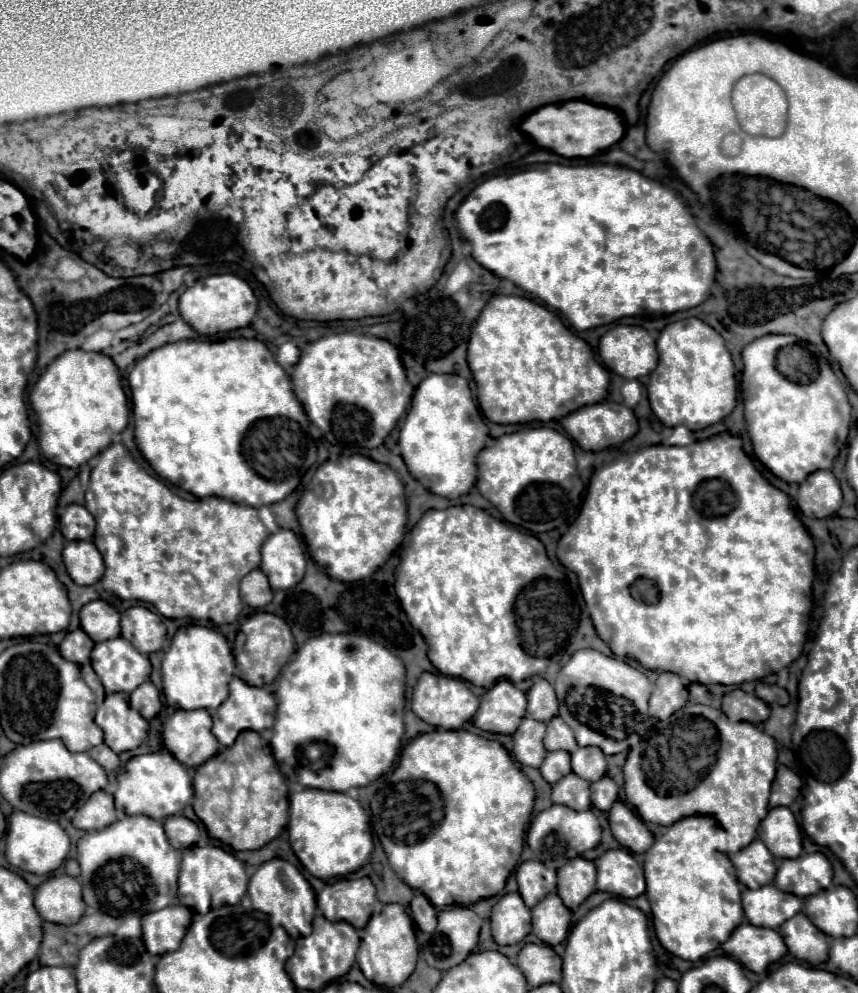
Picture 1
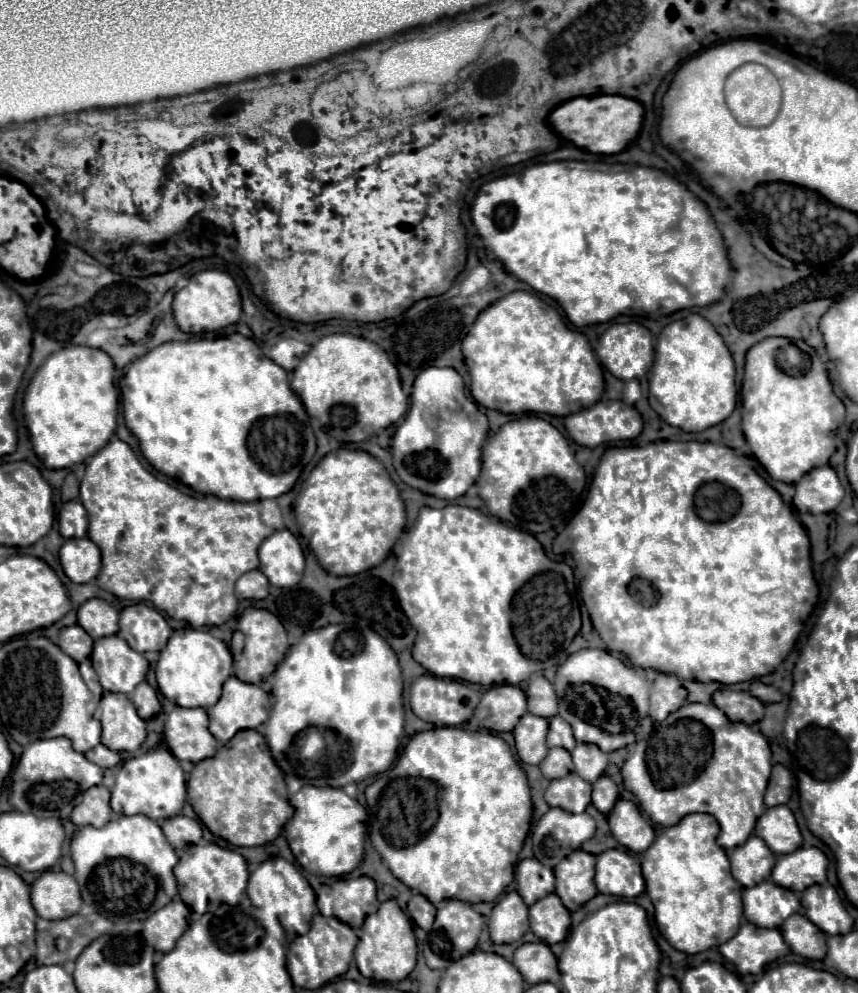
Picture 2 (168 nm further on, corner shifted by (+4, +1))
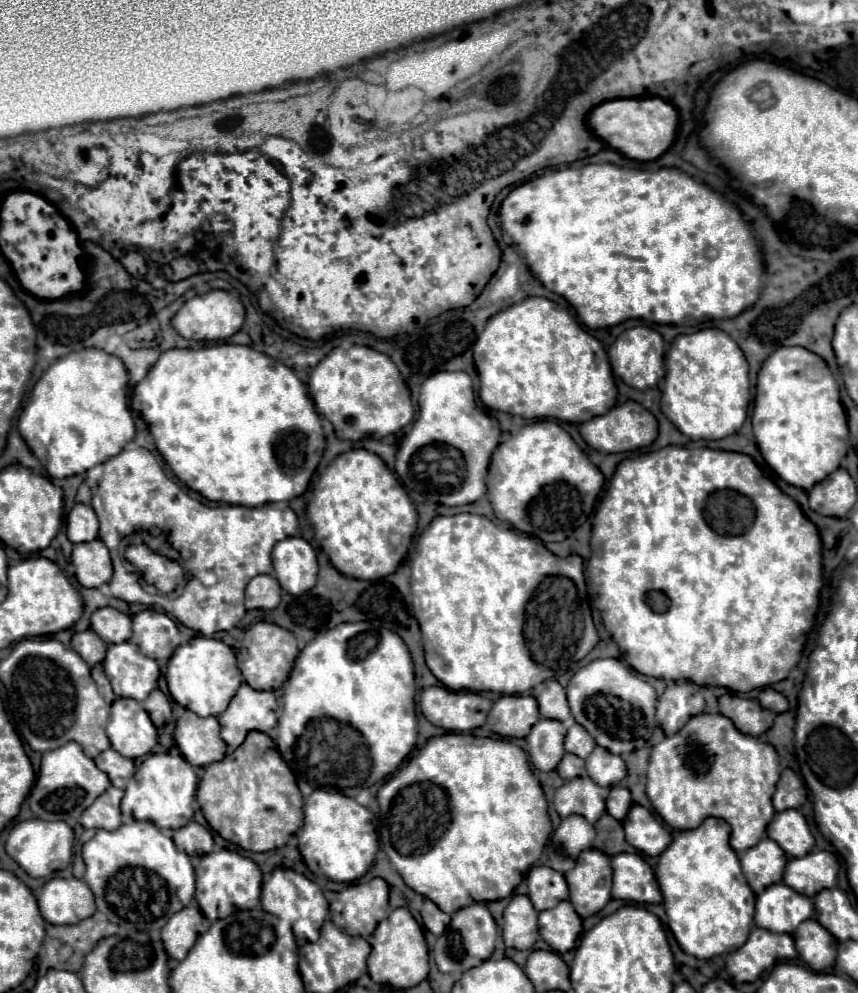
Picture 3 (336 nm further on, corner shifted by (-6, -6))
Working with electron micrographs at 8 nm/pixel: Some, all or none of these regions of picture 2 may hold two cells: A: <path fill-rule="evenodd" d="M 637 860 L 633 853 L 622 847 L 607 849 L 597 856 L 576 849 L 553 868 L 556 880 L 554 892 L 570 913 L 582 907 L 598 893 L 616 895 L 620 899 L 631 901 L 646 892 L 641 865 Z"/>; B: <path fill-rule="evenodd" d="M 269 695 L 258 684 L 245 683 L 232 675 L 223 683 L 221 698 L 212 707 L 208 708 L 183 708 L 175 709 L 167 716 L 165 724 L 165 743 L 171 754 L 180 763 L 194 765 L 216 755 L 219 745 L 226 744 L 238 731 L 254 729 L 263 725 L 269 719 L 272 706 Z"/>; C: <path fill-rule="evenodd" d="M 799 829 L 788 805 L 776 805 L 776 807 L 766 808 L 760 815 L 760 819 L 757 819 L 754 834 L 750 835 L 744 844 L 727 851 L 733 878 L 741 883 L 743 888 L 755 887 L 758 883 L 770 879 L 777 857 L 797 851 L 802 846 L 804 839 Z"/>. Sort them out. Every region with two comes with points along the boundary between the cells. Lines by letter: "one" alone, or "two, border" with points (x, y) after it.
A: two, border (596, 856), (593, 884), (598, 892)
B: two, border (206, 708), (205, 711), (209, 722), (208, 731), (219, 744)
C: two, border (754, 834), (762, 838), (764, 843), (777, 856)

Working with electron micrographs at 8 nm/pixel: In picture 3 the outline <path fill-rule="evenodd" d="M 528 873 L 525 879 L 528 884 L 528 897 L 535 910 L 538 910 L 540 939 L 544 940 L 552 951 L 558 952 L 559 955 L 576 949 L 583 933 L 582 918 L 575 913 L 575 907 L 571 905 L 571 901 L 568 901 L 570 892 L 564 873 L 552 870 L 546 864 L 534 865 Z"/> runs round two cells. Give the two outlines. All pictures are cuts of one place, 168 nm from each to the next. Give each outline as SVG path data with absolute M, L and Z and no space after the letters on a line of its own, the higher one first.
M546 864L534 865L528 873L525 879L528 884L528 897L535 910L549 910L559 905L559 902L568 900L570 892L564 873L552 870Z
M563 900L559 902L559 905L551 907L549 910L538 912L538 914L540 939L544 940L552 951L558 952L561 955L564 952L576 949L583 933L582 918L575 913L575 907L571 905L571 901Z

